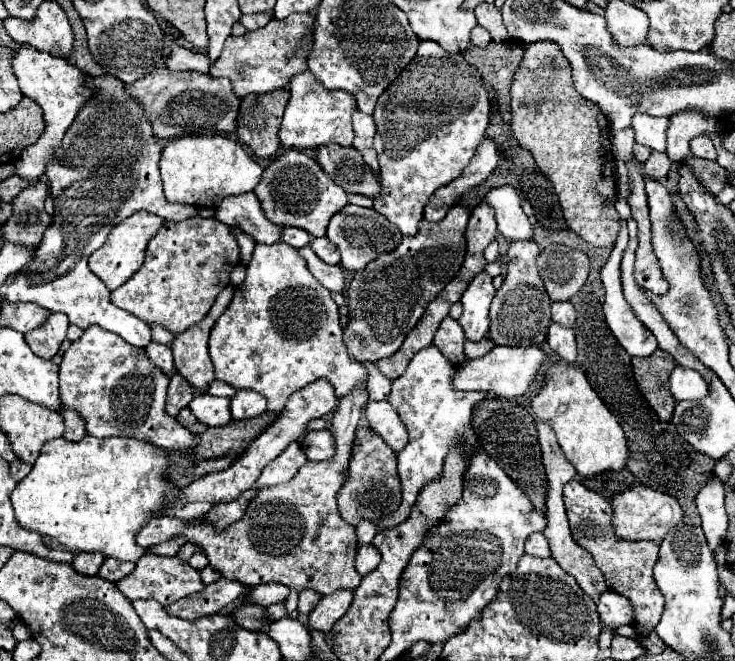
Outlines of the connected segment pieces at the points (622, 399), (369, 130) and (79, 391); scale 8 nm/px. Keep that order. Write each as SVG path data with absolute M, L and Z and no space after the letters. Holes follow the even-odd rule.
M537 229L535 237L539 247L543 247L545 239L547 241L559 241L565 243L569 247L575 247L583 253L587 253L587 257L591 259L591 273L589 279L585 283L585 287L571 297L571 303L577 309L577 321L575 321L575 333L577 333L577 349L579 349L579 357L577 363L581 367L581 371L587 375L591 387L597 391L597 395L603 399L603 403L611 409L611 413L619 419L627 443L629 443L629 463L627 469L647 487L669 493L671 497L675 497L683 511L683 523L687 525L701 525L699 513L695 509L695 497L701 491L701 487L705 487L705 483L709 483L709 479L713 477L713 465L715 459L711 459L709 455L701 455L697 453L685 439L679 437L675 427L665 427L667 423L663 423L657 413L647 405L645 397L639 393L635 379L633 379L633 371L631 371L631 357L625 353L625 349L621 349L621 345L617 343L617 339L611 335L605 317L603 317L603 301L605 301L605 287L601 285L599 279L599 271L601 267L607 263L611 247L593 247L587 241L583 241L577 233L565 229L565 231L545 231L545 229Z
M359 109L353 111L353 131L355 131L355 141L353 147L363 155L363 161L377 173L379 179L379 165L377 165L377 153L373 149L373 137L375 137L375 123L371 115L361 113Z
M98 325L85 329L79 341L73 341L59 365L63 405L75 409L87 423L87 433L99 439L129 437L145 443L183 451L197 443L197 437L183 429L175 417L165 413L165 395L169 375L161 373L145 353L131 347L117 334ZM105 335L105 337L103 337Z

